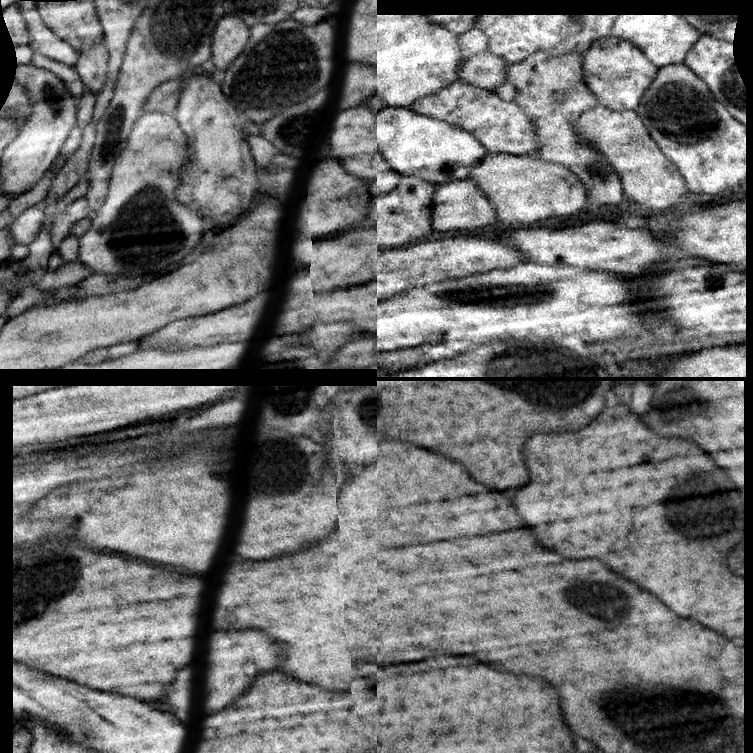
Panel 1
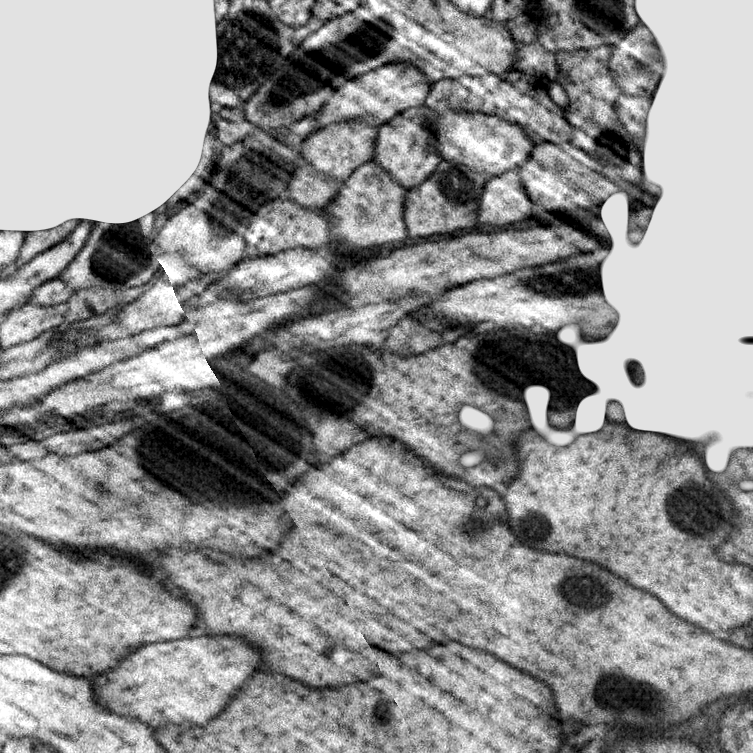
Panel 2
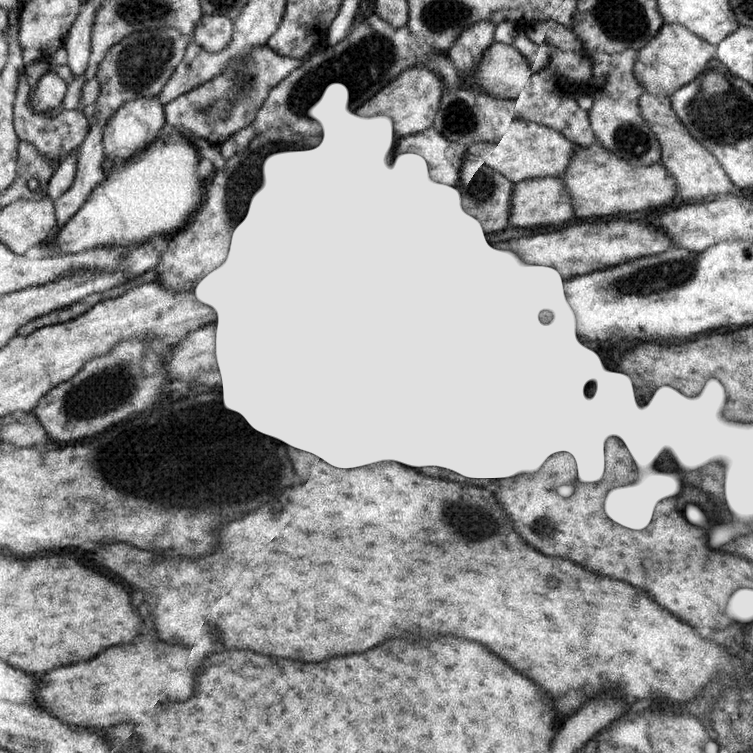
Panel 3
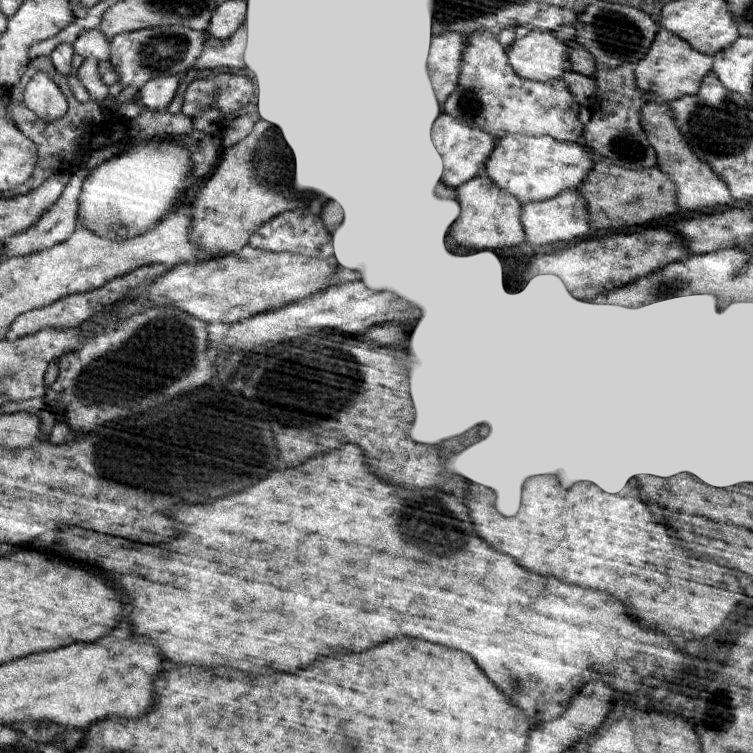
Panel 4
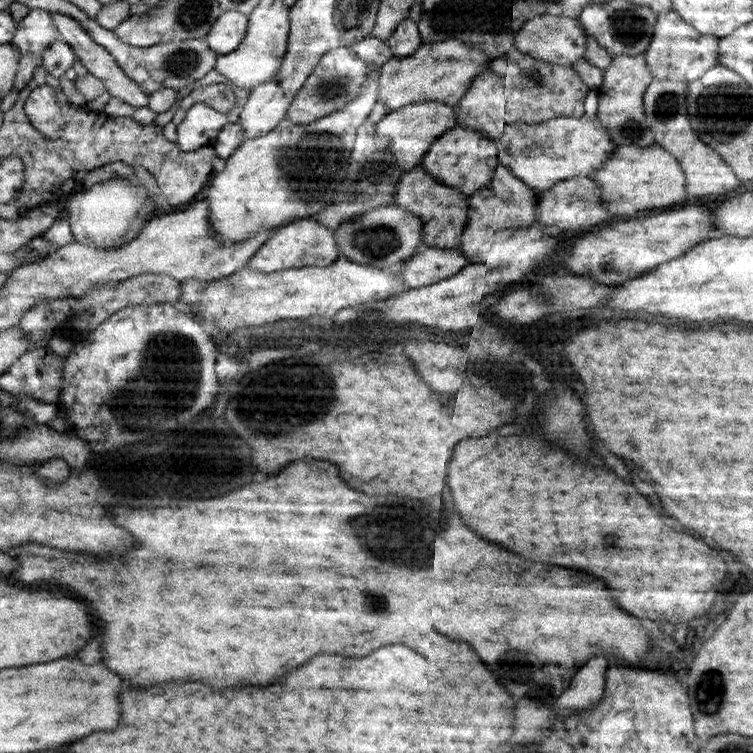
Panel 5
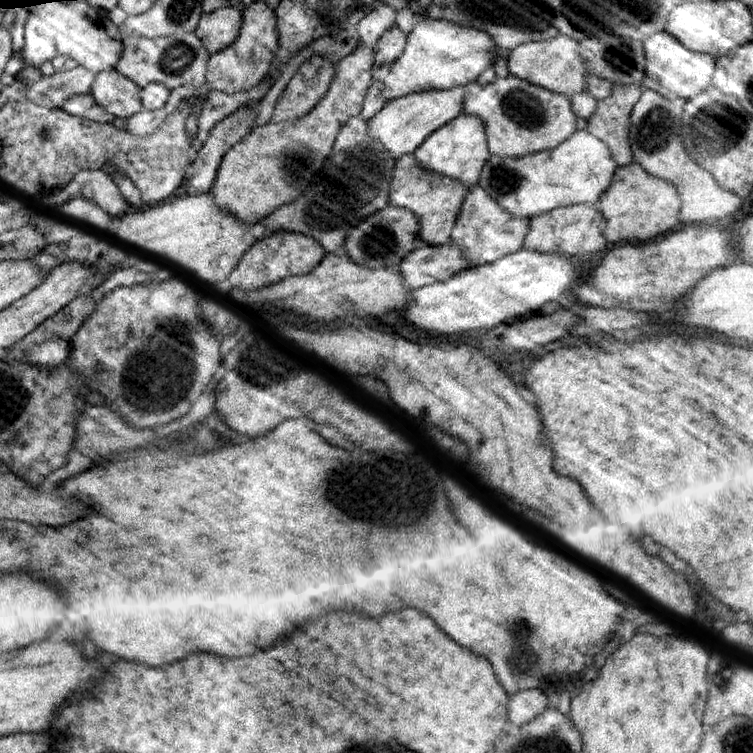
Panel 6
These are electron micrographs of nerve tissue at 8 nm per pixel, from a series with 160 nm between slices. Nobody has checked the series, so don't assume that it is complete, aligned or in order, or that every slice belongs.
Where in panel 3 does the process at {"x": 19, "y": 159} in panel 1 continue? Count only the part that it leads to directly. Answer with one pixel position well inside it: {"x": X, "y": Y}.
{"x": 47, "y": 95}

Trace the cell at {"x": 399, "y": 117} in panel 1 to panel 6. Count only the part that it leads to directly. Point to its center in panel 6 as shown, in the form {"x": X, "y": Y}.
{"x": 581, "y": 170}

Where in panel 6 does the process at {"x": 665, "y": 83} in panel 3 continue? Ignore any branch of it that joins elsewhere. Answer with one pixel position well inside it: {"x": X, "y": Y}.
{"x": 675, "y": 71}

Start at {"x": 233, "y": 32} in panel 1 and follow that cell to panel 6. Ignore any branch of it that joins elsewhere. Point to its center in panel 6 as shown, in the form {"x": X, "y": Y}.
{"x": 219, "y": 29}

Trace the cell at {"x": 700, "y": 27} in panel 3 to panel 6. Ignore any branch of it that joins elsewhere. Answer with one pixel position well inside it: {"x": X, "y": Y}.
{"x": 715, "y": 27}

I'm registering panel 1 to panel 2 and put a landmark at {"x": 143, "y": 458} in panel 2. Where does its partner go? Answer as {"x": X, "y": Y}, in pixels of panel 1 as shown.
{"x": 174, "y": 473}

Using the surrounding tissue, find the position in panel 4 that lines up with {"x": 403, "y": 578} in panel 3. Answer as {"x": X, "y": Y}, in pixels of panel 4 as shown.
{"x": 395, "y": 590}

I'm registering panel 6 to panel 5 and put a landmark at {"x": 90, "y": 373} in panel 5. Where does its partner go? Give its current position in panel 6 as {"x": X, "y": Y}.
{"x": 93, "y": 344}

